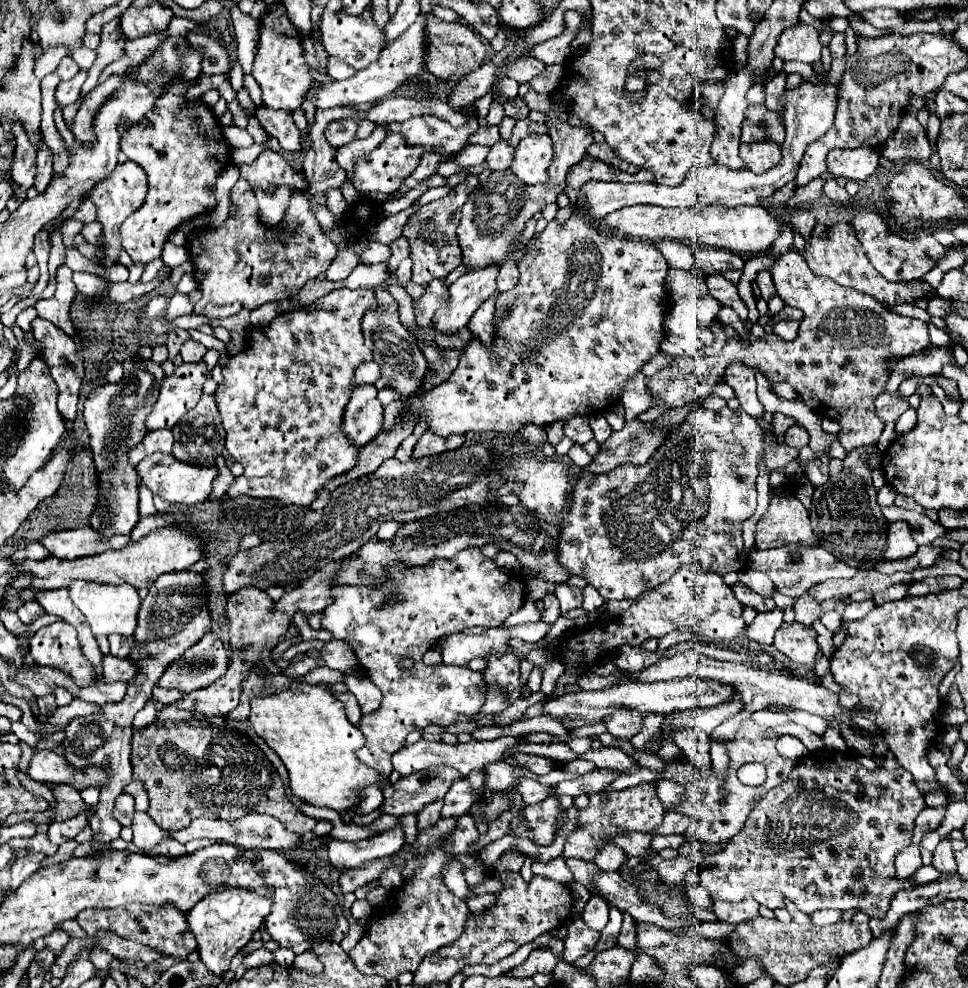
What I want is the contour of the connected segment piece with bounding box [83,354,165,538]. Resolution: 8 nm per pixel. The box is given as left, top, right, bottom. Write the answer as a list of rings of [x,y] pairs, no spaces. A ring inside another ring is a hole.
[[[135,354],[123,362],[123,368],[123,380],[117,384],[105,384],[103,388],[95,388],[85,400],[83,408],[83,418],[91,434],[89,446],[99,476],[97,506],[89,516],[89,526],[103,538],[111,538],[115,534],[129,536],[139,522],[139,482],[135,466],[129,462],[127,454],[145,438],[145,420],[153,412],[153,406],[159,398],[159,388],[165,378],[161,366],[153,364],[151,360],[139,360]]]

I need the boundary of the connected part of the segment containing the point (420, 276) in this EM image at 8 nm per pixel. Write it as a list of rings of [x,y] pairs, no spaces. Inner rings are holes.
[[[469,176],[465,182],[457,184],[445,198],[433,200],[429,204],[417,208],[417,212],[411,214],[411,218],[403,226],[403,236],[411,244],[411,254],[409,254],[409,258],[413,260],[413,278],[411,280],[415,284],[427,286],[431,280],[445,278],[449,272],[453,272],[461,264],[457,226],[459,226],[459,218],[461,218],[461,206],[467,202],[467,194],[475,188],[475,184],[473,186],[469,184],[469,180],[473,180],[477,184],[477,180]]]

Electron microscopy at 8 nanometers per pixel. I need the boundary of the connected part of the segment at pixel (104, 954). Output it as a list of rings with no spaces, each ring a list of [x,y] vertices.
[[[97,946],[90,952],[90,960],[97,969],[109,972],[111,971],[110,963],[115,960],[115,958],[113,958],[113,955],[109,954],[109,952],[103,950],[103,948]]]

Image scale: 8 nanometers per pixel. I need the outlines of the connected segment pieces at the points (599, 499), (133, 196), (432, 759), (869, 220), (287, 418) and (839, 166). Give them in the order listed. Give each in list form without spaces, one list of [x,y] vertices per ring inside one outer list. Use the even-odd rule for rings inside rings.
[[[723,406],[719,412],[715,410],[707,410],[707,408],[697,408],[695,412],[691,412],[685,422],[681,426],[677,426],[675,430],[669,432],[669,436],[665,438],[665,442],[655,450],[655,454],[645,462],[645,464],[625,464],[619,466],[607,474],[585,474],[585,478],[581,478],[573,490],[571,490],[571,502],[567,506],[567,512],[563,514],[563,522],[559,526],[559,564],[571,574],[571,576],[581,576],[587,580],[587,584],[591,584],[605,600],[623,600],[623,598],[637,598],[641,592],[661,584],[663,580],[671,578],[677,568],[681,568],[683,564],[701,564],[703,568],[717,572],[717,574],[727,574],[727,572],[737,572],[743,568],[747,554],[743,548],[743,522],[755,512],[757,506],[757,476],[759,476],[759,462],[765,464],[767,472],[773,472],[777,468],[785,468],[789,462],[799,458],[799,450],[791,448],[787,444],[769,444],[765,442],[765,430],[759,426],[759,422],[755,418],[751,418],[747,412],[743,410],[729,410],[727,406]]]
[[[125,162],[119,164],[111,176],[99,180],[99,184],[95,184],[85,198],[89,198],[95,208],[97,208],[97,220],[103,224],[103,236],[105,236],[105,266],[111,266],[117,262],[117,256],[121,252],[121,242],[119,242],[119,226],[123,224],[123,220],[135,212],[135,208],[139,208],[139,204],[143,204],[147,194],[147,174],[139,164],[133,162]]]
[[[501,736],[497,740],[489,740],[489,742],[467,742],[467,744],[445,744],[445,742],[427,742],[427,740],[419,740],[413,746],[401,748],[393,754],[393,768],[401,774],[401,776],[409,776],[413,772],[421,772],[433,766],[451,766],[455,770],[459,770],[463,776],[469,776],[473,770],[485,770],[487,764],[491,762],[499,762],[501,756],[505,754],[505,750],[513,748],[521,744],[521,738],[517,736]]]
[[[855,210],[855,220],[851,226],[855,228],[859,242],[863,244],[871,264],[891,282],[919,280],[929,270],[933,270],[937,266],[937,262],[945,256],[945,248],[933,236],[923,236],[917,240],[905,240],[897,234],[889,234],[889,226],[885,224],[883,216],[869,212],[869,210]]]
[[[357,288],[357,290],[335,290],[323,298],[319,298],[313,306],[309,306],[307,310],[295,310],[295,312],[289,312],[289,314],[283,314],[283,316],[277,316],[267,330],[253,330],[251,332],[251,340],[249,340],[249,346],[239,352],[237,356],[233,356],[227,366],[223,368],[223,384],[217,386],[215,390],[215,400],[217,400],[217,406],[219,406],[219,412],[221,412],[221,420],[223,420],[223,428],[227,432],[227,452],[229,456],[239,462],[245,472],[235,478],[235,482],[227,488],[227,496],[249,496],[249,498],[275,498],[275,500],[281,500],[285,504],[299,504],[299,506],[309,506],[313,500],[315,500],[315,494],[317,490],[327,482],[331,480],[333,476],[339,476],[347,470],[351,470],[355,464],[357,464],[357,456],[359,456],[359,450],[357,446],[351,444],[351,440],[343,434],[343,412],[345,412],[345,406],[351,398],[351,392],[353,392],[353,378],[355,378],[355,370],[359,364],[363,362],[369,362],[371,360],[371,352],[369,348],[363,344],[363,334],[361,334],[361,318],[363,318],[363,312],[367,308],[373,308],[375,306],[375,296],[373,296],[373,290],[367,290],[367,288]]]
[[[857,148],[857,150],[831,150],[827,154],[827,172],[835,178],[847,180],[865,180],[879,166],[879,152],[873,148]]]

